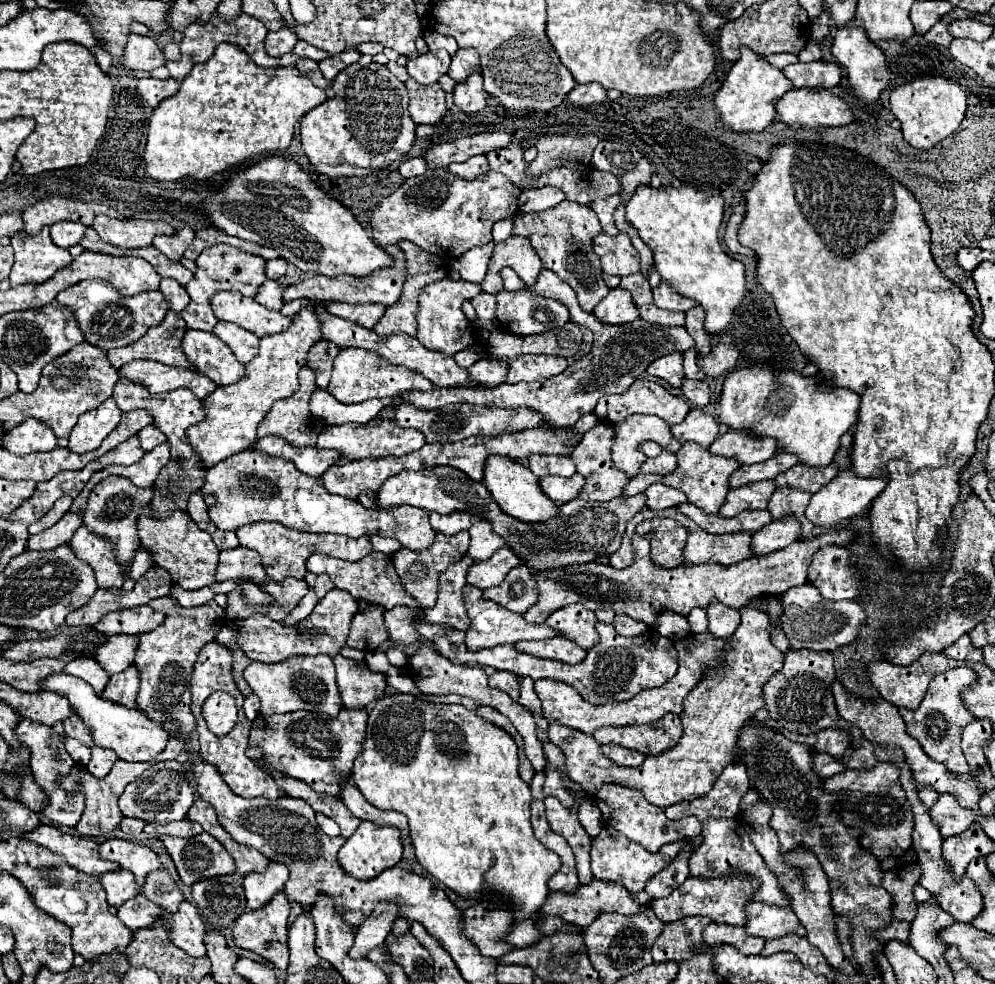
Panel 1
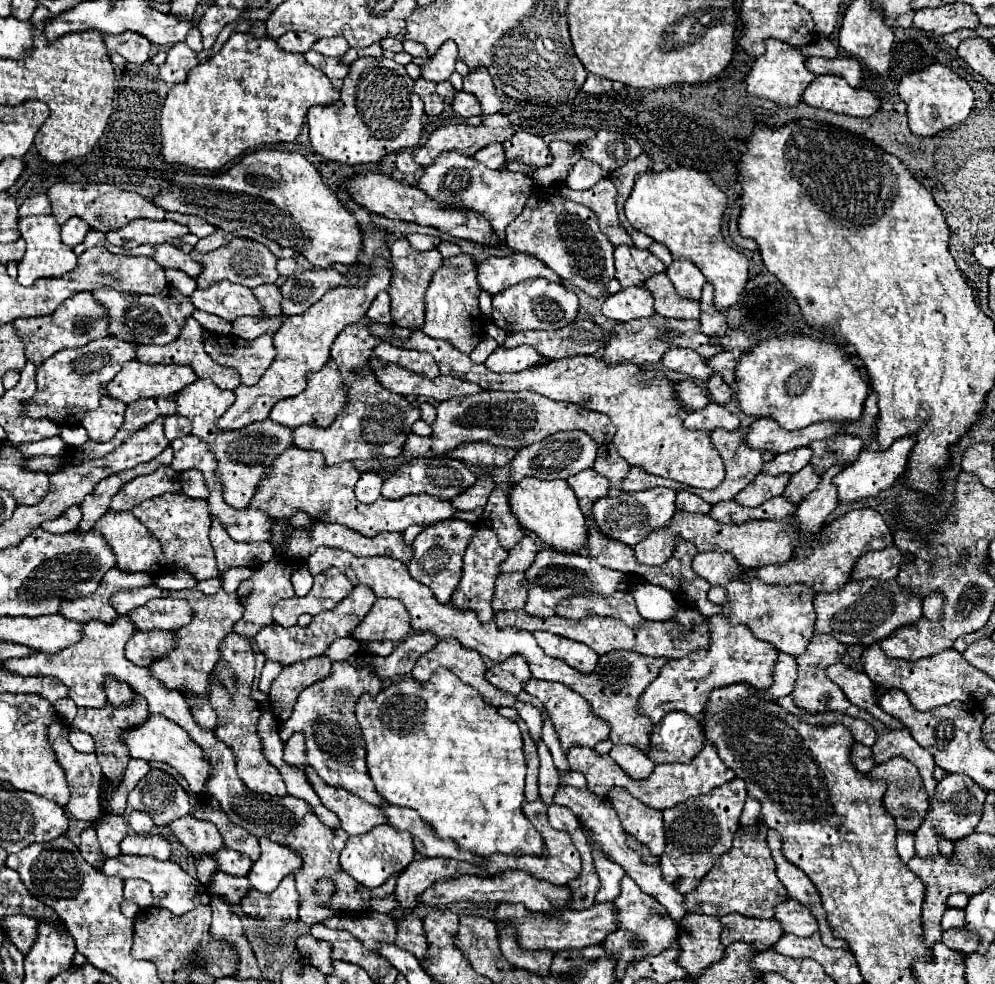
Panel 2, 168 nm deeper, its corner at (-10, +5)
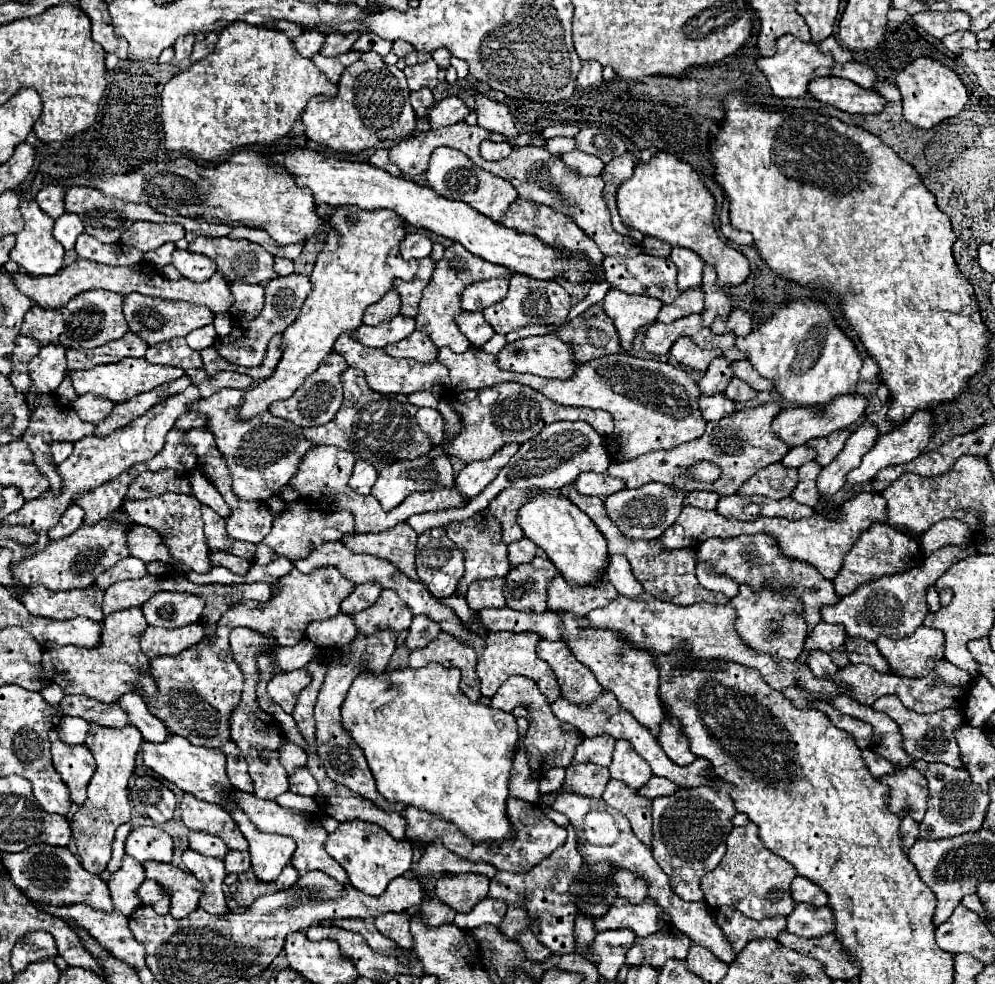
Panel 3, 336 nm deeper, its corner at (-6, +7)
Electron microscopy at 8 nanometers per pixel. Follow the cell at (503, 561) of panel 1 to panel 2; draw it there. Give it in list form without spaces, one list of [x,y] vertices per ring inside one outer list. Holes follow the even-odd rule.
[[[526,535],[510,549],[508,559],[502,563],[502,571],[526,571],[538,553],[538,545]]]

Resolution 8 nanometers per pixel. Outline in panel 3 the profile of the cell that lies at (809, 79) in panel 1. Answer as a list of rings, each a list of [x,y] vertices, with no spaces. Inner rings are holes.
[[[848,61],[848,63],[836,63],[832,69],[832,75],[836,77],[844,77],[854,81],[856,85],[864,87],[864,89],[872,89],[874,87],[874,71],[858,61]]]

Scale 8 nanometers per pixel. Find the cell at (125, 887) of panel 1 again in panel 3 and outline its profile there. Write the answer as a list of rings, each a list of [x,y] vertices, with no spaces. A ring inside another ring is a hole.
[[[146,879],[136,893],[144,905],[152,905],[160,915],[168,913],[168,895],[164,893],[164,889],[160,889],[160,885],[156,885],[156,881]]]

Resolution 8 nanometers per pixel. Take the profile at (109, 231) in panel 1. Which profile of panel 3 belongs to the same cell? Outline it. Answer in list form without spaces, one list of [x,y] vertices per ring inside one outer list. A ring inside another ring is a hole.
[[[136,221],[130,229],[124,231],[120,237],[122,245],[136,247],[140,251],[154,251],[160,245],[168,241],[178,241],[184,237],[182,225],[168,225],[168,223],[148,223],[148,221]]]

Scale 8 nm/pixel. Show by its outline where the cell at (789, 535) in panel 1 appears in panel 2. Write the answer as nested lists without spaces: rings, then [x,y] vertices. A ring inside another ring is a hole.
[[[846,463],[844,465],[834,465],[828,471],[824,471],[818,487],[798,505],[798,511],[794,513],[794,523],[798,523],[800,529],[812,531],[812,533],[822,529],[826,517],[838,505],[836,485],[832,483],[832,477],[838,475],[844,467],[846,467]]]

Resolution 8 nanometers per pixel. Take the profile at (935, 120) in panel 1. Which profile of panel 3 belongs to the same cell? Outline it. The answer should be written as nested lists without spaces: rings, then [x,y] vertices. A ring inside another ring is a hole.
[[[920,57],[900,71],[896,75],[896,85],[902,93],[904,119],[914,127],[934,127],[940,121],[958,115],[968,101],[968,93],[960,77],[946,65],[928,57]]]

